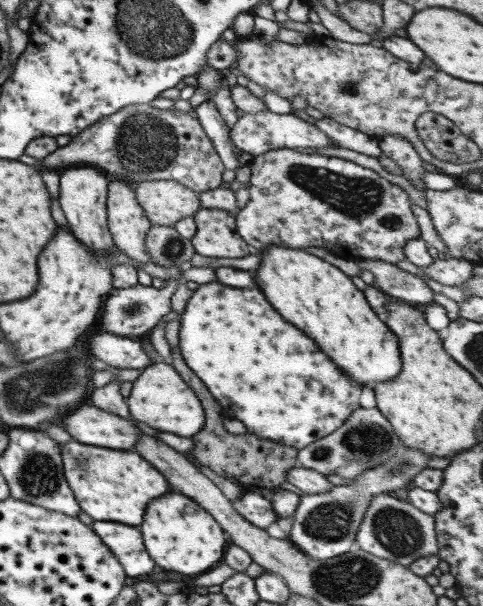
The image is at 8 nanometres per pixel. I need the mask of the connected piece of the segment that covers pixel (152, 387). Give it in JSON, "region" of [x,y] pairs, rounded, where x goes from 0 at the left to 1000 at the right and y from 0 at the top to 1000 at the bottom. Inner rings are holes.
{"region":[[[337,596],[298,606],[273,630],[269,645],[263,668],[271,688],[292,698],[304,698],[317,708],[346,711],[371,721],[395,721],[420,705],[420,678],[412,662],[404,658],[404,649],[371,625],[366,614]]]}

